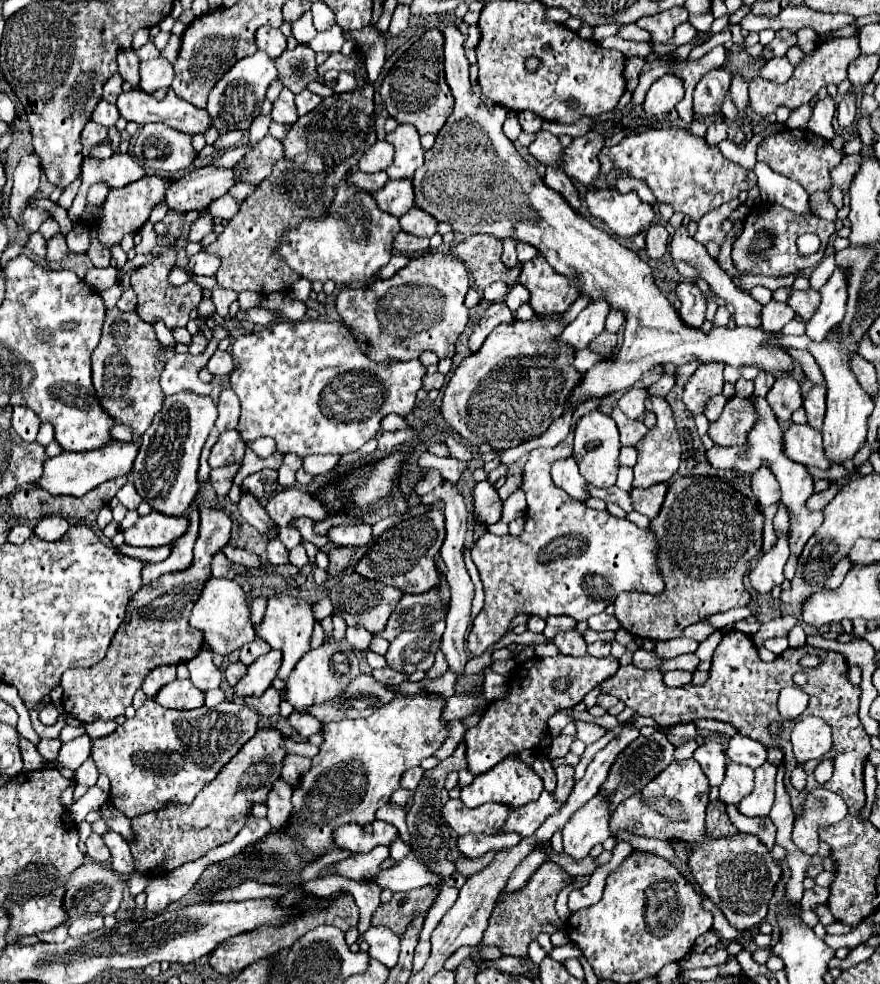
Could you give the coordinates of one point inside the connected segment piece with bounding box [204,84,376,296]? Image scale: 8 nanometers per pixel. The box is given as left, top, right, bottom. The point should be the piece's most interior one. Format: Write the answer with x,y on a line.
322,146

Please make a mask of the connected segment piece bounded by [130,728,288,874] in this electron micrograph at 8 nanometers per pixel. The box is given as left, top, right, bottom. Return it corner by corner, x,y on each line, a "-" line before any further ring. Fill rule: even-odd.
258,730
256,736
220,770
220,774
216,776
214,782
210,782
190,806
176,806
170,804
168,808
162,808
158,812
148,812
144,816
136,816
136,820
132,818
132,832
136,836
134,842
130,842
130,850
132,856
136,860
136,870
144,872
144,874
156,874
160,868
164,870
174,870
178,866
182,866
184,862
202,858
206,852
210,852
212,848
230,842
246,824
246,818
252,810
254,804
264,804
268,792
272,790
272,784
280,778
280,768
284,762
284,756
288,754
284,748
284,734
280,730

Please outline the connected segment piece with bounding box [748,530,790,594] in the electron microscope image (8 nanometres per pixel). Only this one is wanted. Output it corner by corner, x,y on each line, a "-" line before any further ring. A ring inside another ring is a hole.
776,530
776,544
770,548
770,552
766,552
756,568
750,572
750,586
760,592
760,594
770,594
770,590
774,586
780,586
784,582
784,564
790,556
788,550
788,536
780,530

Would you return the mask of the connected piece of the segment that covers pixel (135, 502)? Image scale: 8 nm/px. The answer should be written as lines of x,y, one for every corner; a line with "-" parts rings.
126,482
126,484
118,490
116,498
118,498
120,504
124,504
128,510
136,510
136,508
140,506
140,502
142,502
142,498
140,498
140,494
136,492
136,488
134,488
132,482

